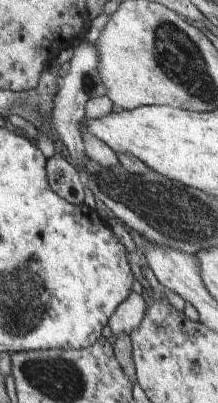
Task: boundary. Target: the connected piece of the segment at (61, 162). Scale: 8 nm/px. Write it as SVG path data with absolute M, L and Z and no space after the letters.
M64 157L47 158L47 180L51 187L68 203L82 206L85 204L84 186L78 170L74 169Z

